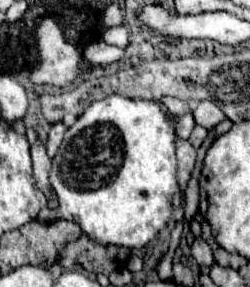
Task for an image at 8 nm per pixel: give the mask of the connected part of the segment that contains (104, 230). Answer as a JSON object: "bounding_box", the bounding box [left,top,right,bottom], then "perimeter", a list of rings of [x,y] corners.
{"bounding_box":[38,95,176,249],"perimeter":[[[108,95],[92,103],[82,117],[66,131],[64,141],[52,159],[50,183],[58,195],[58,209],[42,209],[38,215],[40,225],[48,225],[70,217],[82,231],[100,245],[124,245],[140,249],[148,245],[166,225],[172,213],[172,195],[176,183],[176,155],[174,155],[174,125],[164,117],[158,103],[128,99],[122,95]]]}

